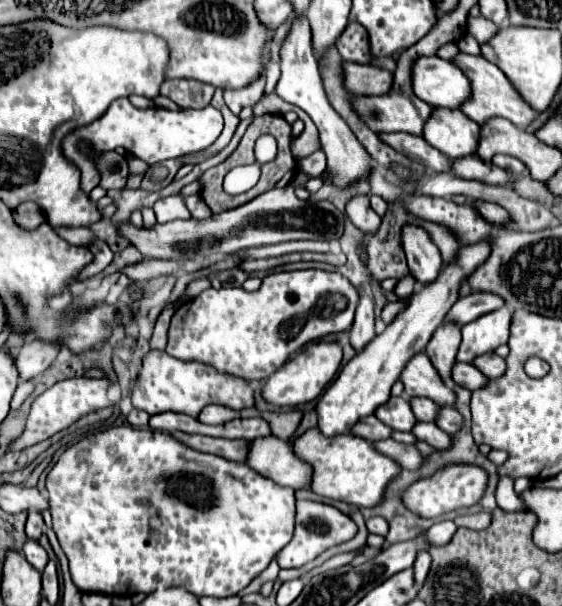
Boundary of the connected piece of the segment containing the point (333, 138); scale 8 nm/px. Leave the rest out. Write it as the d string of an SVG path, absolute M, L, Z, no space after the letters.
M301 16L293 22L289 36L285 38L285 44L281 48L281 78L279 78L275 90L283 100L305 110L311 116L311 120L315 122L315 126L319 128L321 146L323 146L323 152L327 154L327 170L333 174L335 186L347 188L355 178L367 176L367 170L371 168L369 154L359 144L359 140L355 138L351 128L345 124L345 120L331 108L331 104L327 102L327 96L323 92L317 60L315 60L313 48L311 48L311 28L309 28L309 20L305 16Z

